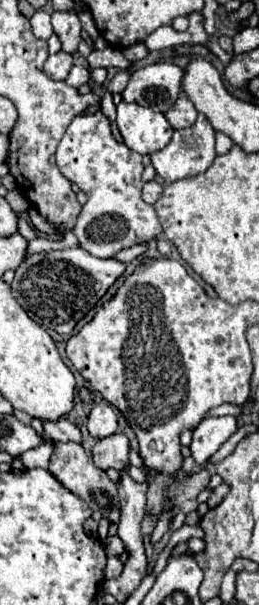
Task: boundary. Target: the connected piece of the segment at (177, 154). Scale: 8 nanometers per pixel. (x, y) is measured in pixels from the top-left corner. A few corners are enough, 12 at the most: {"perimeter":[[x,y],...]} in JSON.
{"perimeter":[[203,113],[151,163],[167,183],[203,173],[215,131]]}

